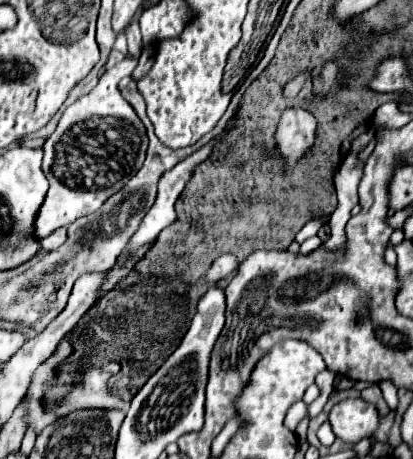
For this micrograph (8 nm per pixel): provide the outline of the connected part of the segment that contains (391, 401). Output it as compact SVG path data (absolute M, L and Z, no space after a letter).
M383 380L383 382L379 382L379 388L381 388L381 392L383 392L383 398L385 398L387 406L389 406L391 410L395 410L395 406L397 406L397 386L395 386L393 382Z

